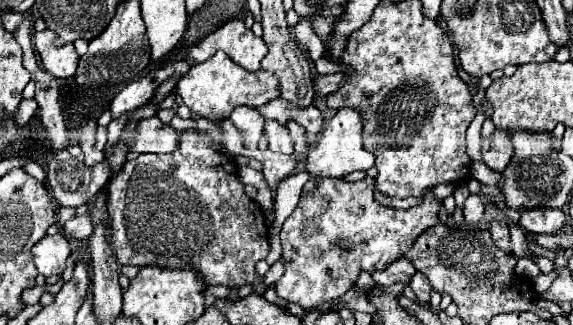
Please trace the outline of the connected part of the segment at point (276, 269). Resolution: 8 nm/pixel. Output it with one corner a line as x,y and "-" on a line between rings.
277,260
277,262
271,266
271,270
265,274
263,284
269,288
269,286
273,286
281,276
283,276
283,260

